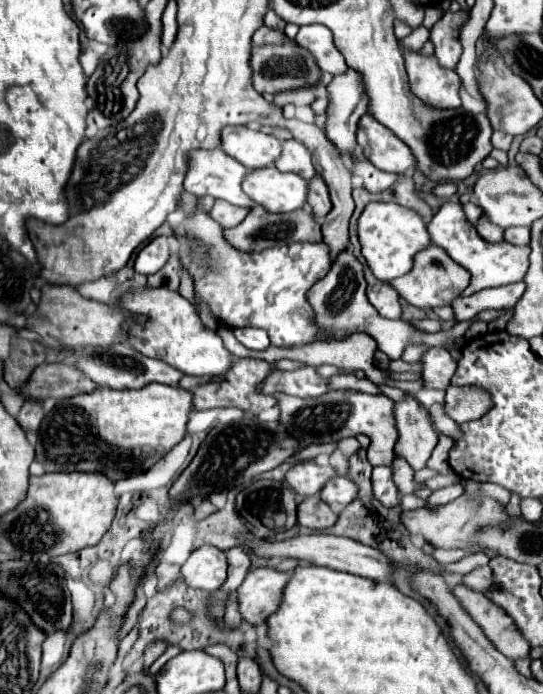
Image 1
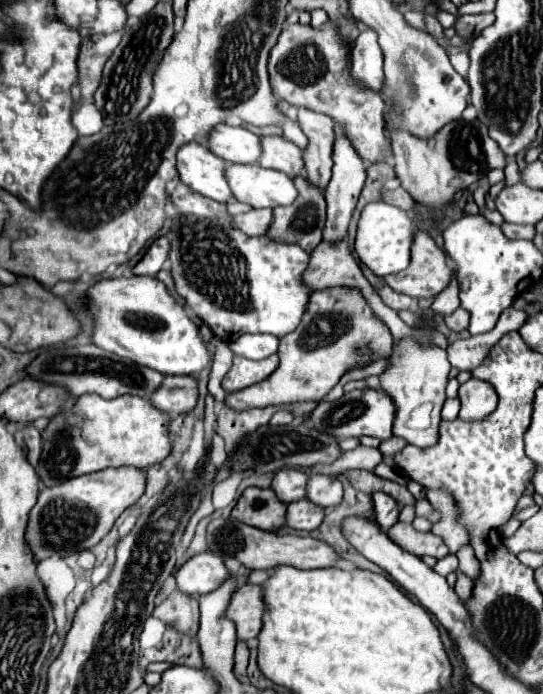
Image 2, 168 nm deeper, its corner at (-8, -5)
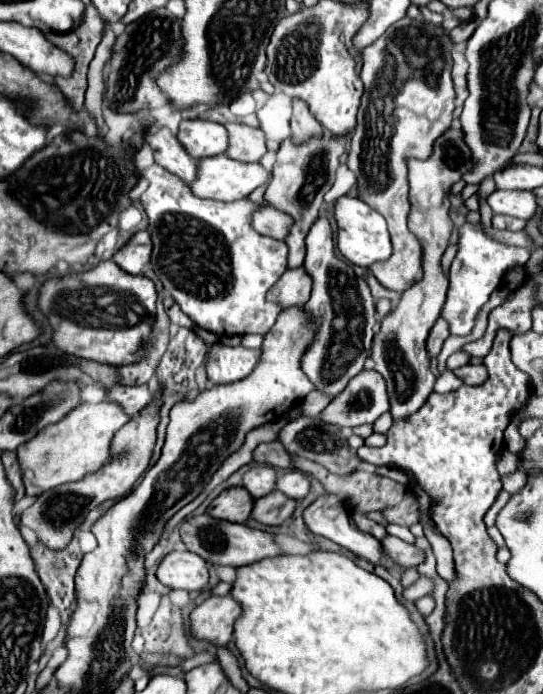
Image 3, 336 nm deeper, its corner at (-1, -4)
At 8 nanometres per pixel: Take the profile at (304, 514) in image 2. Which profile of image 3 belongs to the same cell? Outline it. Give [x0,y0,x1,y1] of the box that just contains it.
[251,491,297,525]

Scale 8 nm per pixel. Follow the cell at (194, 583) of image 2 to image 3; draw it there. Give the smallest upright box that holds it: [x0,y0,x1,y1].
[157,551,207,591]

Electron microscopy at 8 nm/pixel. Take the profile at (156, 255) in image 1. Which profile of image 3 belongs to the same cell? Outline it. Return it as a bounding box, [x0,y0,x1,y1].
[113,231,151,275]

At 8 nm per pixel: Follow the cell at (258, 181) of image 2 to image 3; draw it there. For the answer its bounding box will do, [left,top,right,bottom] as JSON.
[189,155,271,201]

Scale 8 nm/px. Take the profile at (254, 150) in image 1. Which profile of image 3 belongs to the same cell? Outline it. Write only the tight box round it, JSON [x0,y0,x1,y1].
[177,119,227,159]

